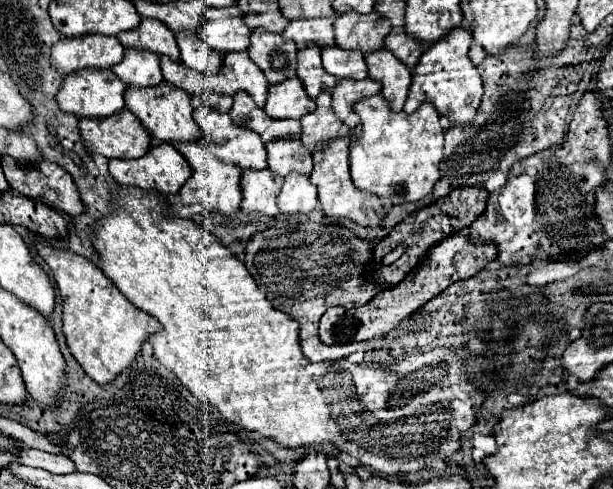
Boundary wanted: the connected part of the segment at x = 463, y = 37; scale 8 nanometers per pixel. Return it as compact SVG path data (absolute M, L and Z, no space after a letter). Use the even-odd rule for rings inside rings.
M454 28L454 32L448 32L438 40L438 44L432 44L412 70L412 84L410 92L404 104L404 112L412 114L418 104L430 102L440 116L444 116L450 124L468 124L480 106L480 98L484 94L482 80L478 70L472 66L468 58L472 36L466 28Z

